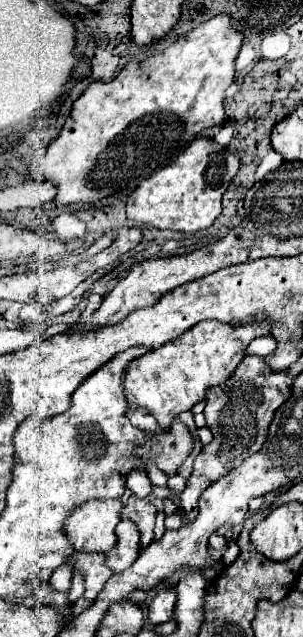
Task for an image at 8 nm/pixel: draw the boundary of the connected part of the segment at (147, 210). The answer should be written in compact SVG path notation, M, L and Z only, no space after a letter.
M208 137L194 139L170 165L142 179L126 203L128 221L158 229L196 233L214 223L222 211L222 195L240 167L240 157Z

